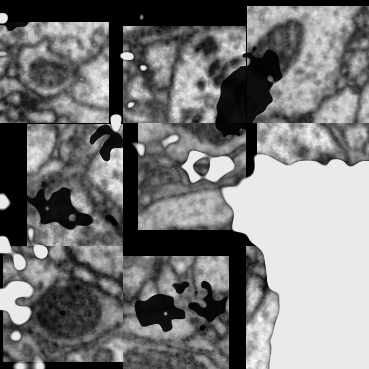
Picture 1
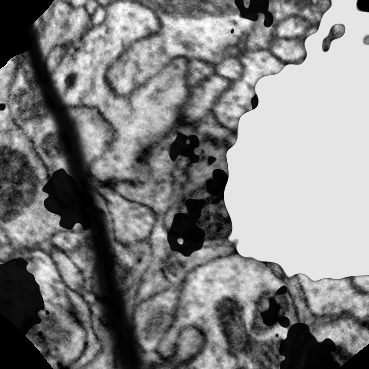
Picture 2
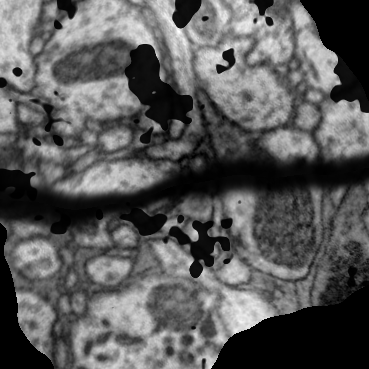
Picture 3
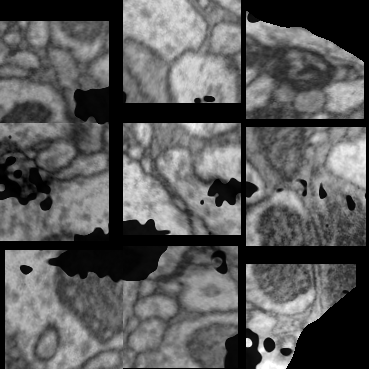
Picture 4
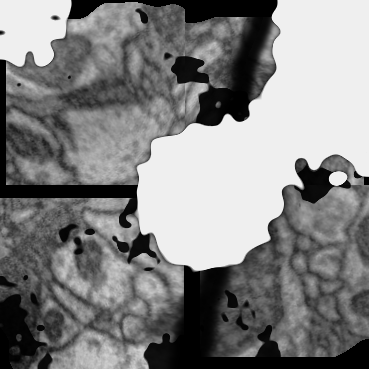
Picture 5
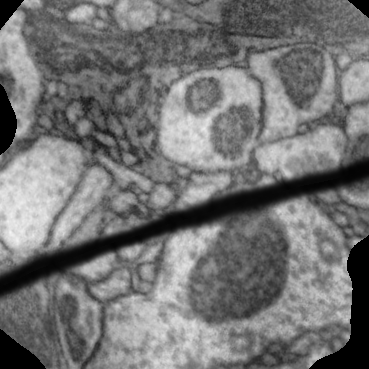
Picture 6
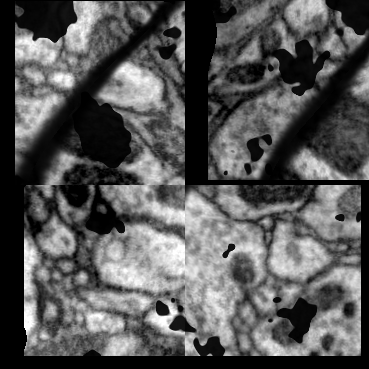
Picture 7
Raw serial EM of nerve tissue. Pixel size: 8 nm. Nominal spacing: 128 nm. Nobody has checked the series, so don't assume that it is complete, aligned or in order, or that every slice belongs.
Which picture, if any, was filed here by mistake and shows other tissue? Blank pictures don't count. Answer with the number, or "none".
2

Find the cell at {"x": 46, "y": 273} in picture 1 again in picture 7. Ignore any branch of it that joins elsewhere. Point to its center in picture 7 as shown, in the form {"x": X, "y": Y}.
{"x": 134, "y": 256}

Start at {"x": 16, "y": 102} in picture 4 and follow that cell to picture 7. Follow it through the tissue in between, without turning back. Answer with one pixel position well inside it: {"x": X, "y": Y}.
{"x": 308, "y": 13}

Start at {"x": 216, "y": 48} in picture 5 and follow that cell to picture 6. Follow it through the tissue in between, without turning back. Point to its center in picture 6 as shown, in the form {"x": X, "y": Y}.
{"x": 84, "y": 130}

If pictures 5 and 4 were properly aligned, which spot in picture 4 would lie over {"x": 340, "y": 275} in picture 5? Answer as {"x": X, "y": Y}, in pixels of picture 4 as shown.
{"x": 157, "y": 334}

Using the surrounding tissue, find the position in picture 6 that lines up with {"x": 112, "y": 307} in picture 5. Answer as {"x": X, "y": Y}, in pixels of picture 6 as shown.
{"x": 116, "y": 276}

